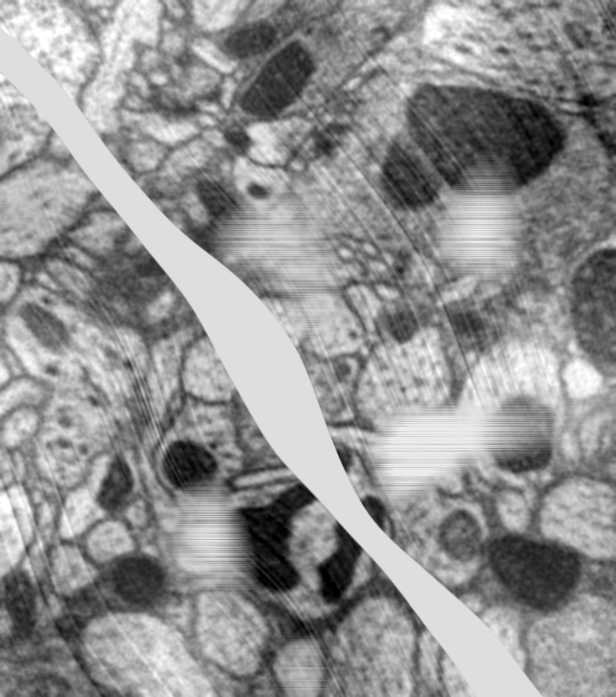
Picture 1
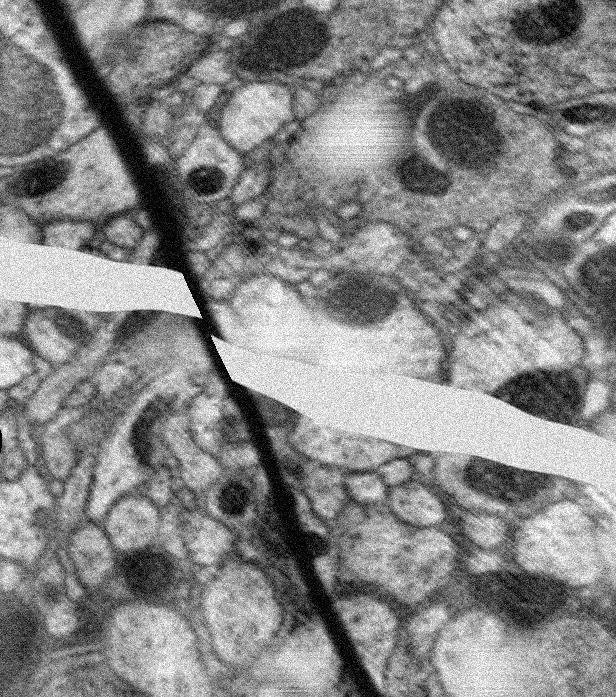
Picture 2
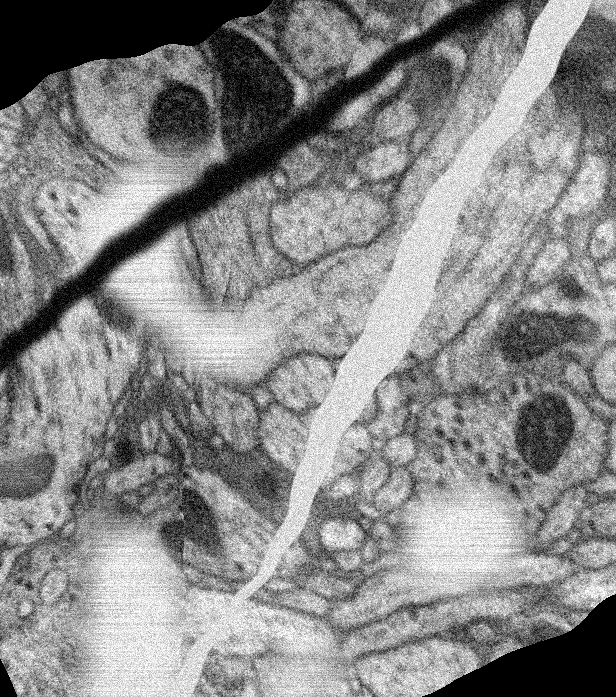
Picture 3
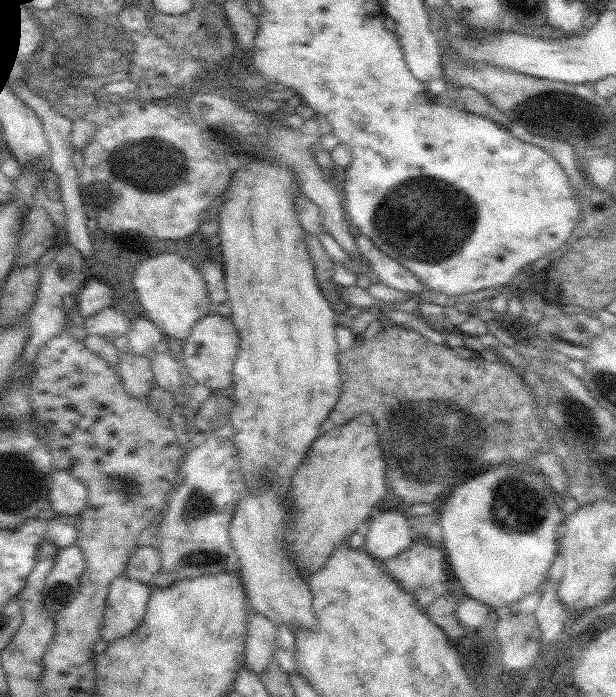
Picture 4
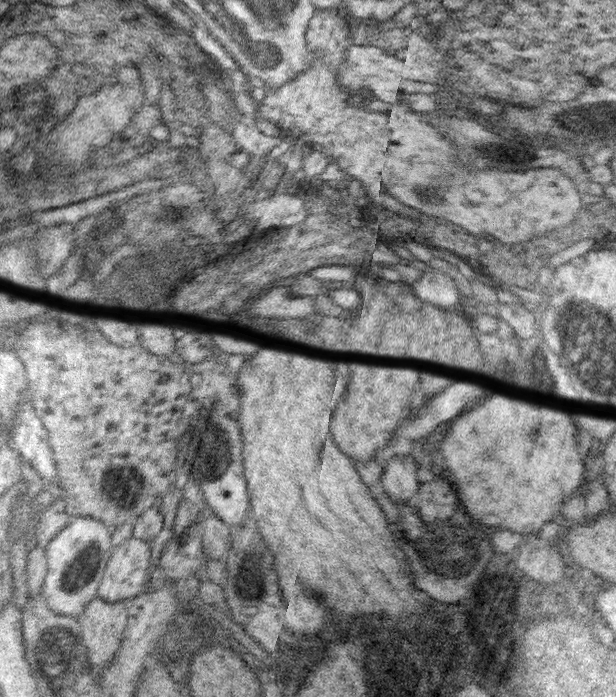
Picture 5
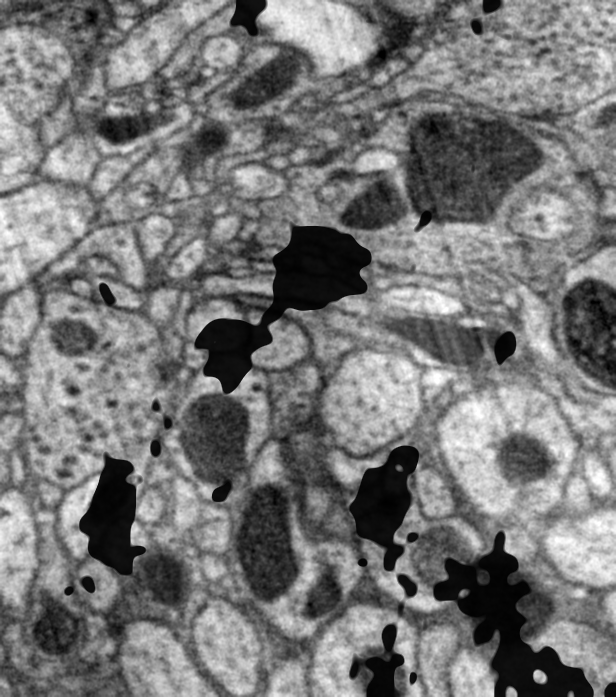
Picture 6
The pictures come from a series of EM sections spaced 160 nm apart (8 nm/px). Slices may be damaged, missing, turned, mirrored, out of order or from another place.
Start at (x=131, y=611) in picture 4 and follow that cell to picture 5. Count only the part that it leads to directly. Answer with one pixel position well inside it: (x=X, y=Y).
(x=127, y=572)

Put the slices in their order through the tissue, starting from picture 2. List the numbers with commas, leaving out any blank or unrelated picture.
2, 1, 6, 5, 3, 4

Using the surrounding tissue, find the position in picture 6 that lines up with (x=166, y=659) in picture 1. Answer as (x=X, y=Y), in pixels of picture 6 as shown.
(x=177, y=660)

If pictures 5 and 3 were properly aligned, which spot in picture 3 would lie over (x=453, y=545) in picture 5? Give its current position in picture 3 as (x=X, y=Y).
(x=420, y=86)

